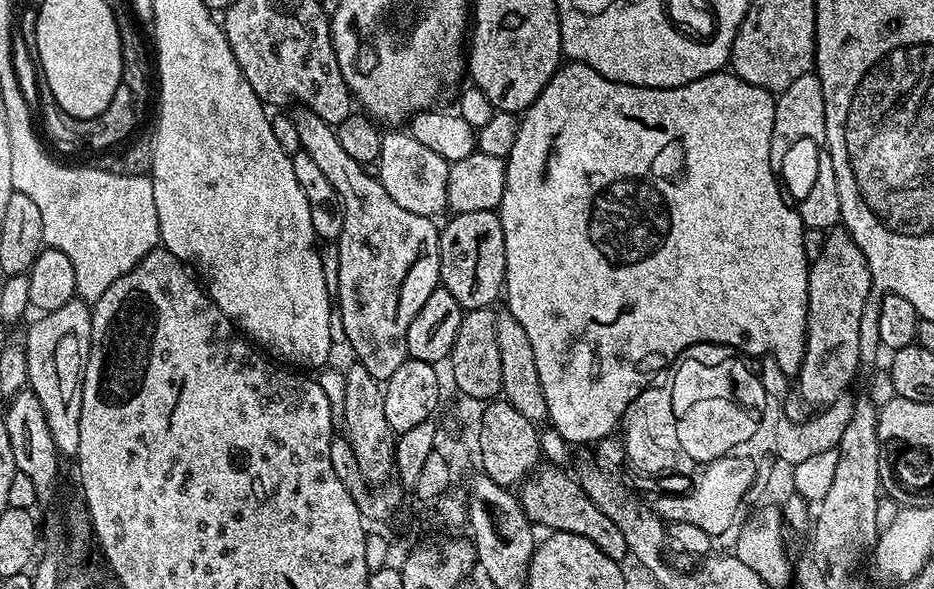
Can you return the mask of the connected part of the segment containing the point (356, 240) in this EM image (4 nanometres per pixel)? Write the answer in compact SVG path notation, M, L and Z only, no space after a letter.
M300 106L295 110L297 112L293 111L291 118L298 130L301 149L306 154L310 154L314 166L318 166L318 170L322 170L326 182L330 182L330 186L334 186L334 190L344 207L344 217L342 218L342 226L340 227L340 239L335 241L338 250L338 278L334 283L334 296L338 301L339 331L341 328L344 331L345 338L352 343L352 348L356 351L355 359L358 363L366 366L366 370L370 370L370 374L374 374L376 380L387 382L390 374L394 374L394 370L398 370L398 366L402 366L402 362L409 359L406 334L410 330L410 322L414 322L414 314L418 314L418 310L422 310L422 305L426 303L426 298L430 298L432 291L440 284L440 228L437 221L431 216L410 214L410 210L402 210L402 206L398 206L398 202L394 202L394 198L390 198L390 194L386 194L386 186L382 186L379 178L366 174L363 170L363 164L354 162L354 158L350 158L350 154L346 154L346 150L342 150L342 146L338 146L336 129L333 125L327 124L322 118L318 118L318 114L314 114L309 108Z

